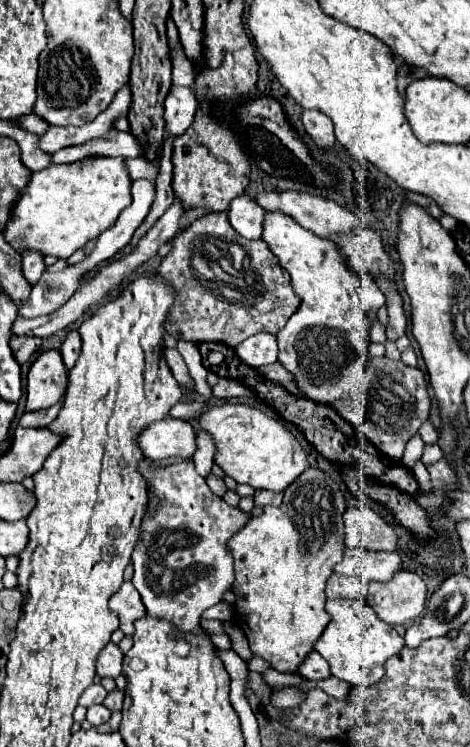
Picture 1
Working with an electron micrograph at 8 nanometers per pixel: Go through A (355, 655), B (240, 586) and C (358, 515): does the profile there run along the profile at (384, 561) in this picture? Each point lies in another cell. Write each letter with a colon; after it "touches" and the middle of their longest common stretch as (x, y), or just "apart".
A: apart
B: touches (340, 561)
C: touches (370, 550)

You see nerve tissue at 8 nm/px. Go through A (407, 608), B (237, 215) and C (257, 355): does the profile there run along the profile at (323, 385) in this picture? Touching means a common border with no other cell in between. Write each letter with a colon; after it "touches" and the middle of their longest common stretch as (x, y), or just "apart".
A: apart
B: touches (262, 225)
C: touches (277, 347)

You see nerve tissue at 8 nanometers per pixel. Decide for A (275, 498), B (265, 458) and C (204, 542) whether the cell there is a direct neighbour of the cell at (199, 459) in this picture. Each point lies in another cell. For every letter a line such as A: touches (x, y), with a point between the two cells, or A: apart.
A: apart
B: touches (213, 441)
C: touches (197, 470)

